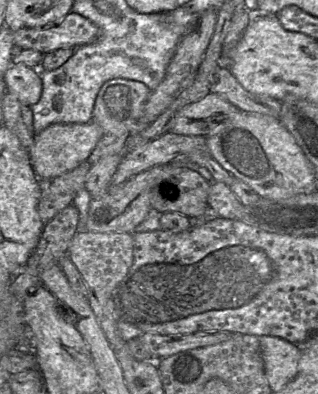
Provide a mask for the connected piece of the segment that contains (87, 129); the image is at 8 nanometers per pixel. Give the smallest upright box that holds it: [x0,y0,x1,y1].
[28,121,102,179]

